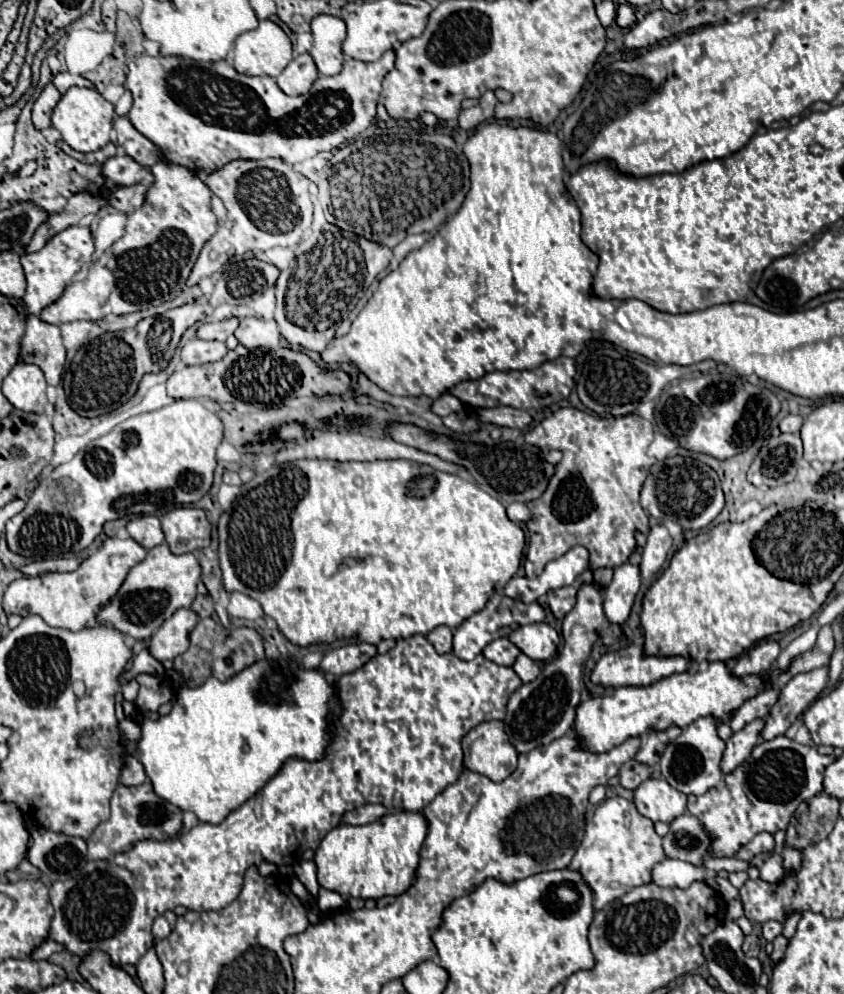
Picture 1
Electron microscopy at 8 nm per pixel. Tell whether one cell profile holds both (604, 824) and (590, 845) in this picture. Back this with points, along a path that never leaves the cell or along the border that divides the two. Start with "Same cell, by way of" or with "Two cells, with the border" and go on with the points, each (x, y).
Same cell, by way of (592, 832)

